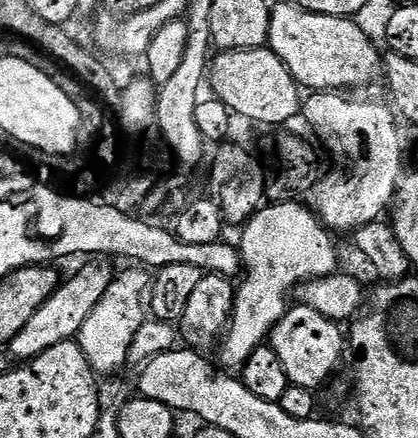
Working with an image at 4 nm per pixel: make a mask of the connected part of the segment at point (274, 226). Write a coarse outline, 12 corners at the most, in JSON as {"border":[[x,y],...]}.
{"border":[[270,203],[246,222],[224,338],[240,367],[290,292],[332,277],[338,249],[313,208]]}

